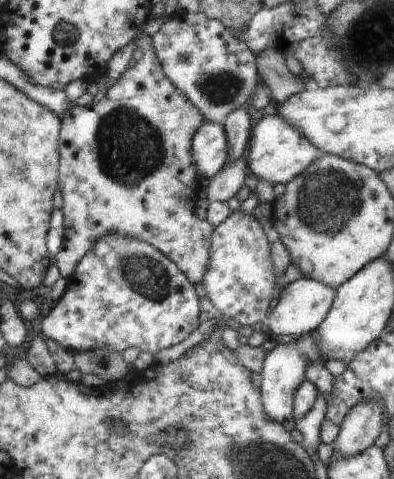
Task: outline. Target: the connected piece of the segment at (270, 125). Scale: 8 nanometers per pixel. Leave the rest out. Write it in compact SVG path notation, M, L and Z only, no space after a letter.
M267 111L257 124L252 126L247 149L248 171L253 174L253 179L271 184L292 182L299 174L308 170L321 154L319 148L313 146L304 134L287 124L285 119L274 111Z

